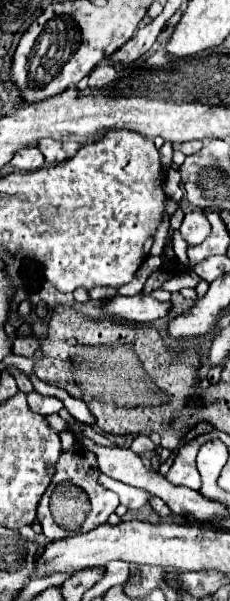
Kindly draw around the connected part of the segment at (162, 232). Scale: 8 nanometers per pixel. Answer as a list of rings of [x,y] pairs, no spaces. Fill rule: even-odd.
[[[167,214],[159,225],[156,234],[154,235],[154,242],[150,250],[150,255],[161,256],[163,253],[163,248],[165,245],[165,239],[168,236],[168,231],[170,228],[170,219]]]

